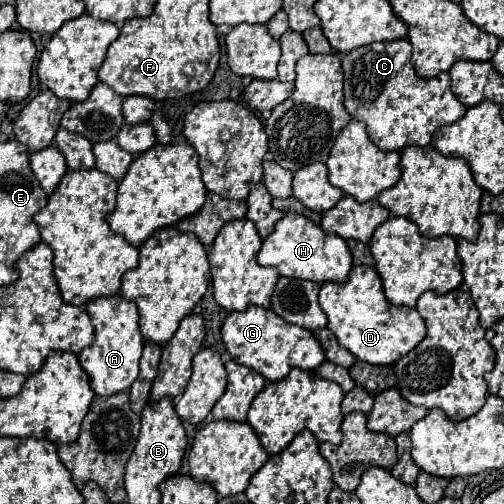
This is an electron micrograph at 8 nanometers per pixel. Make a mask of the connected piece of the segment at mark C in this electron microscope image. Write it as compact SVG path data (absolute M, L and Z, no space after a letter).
M409 40L373 42L351 50L343 56L343 72L347 112L367 124L369 138L385 152L405 146L427 146L435 130L457 122L467 112L453 96L447 72L435 78L417 76L411 62Z

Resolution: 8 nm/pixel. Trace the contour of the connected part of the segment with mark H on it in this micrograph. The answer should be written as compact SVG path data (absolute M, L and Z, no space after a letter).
M289 212L275 224L273 234L263 240L263 246L257 254L257 262L261 266L277 268L281 276L313 280L323 284L323 282L345 282L353 260L341 236L327 234L309 218Z

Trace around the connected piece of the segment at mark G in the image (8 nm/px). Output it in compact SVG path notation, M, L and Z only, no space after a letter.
M249 306L245 312L231 312L221 328L221 340L231 360L249 366L251 370L265 376L269 382L277 382L289 374L293 366L301 370L315 370L325 360L323 348L313 332L293 326L277 316L271 308Z

